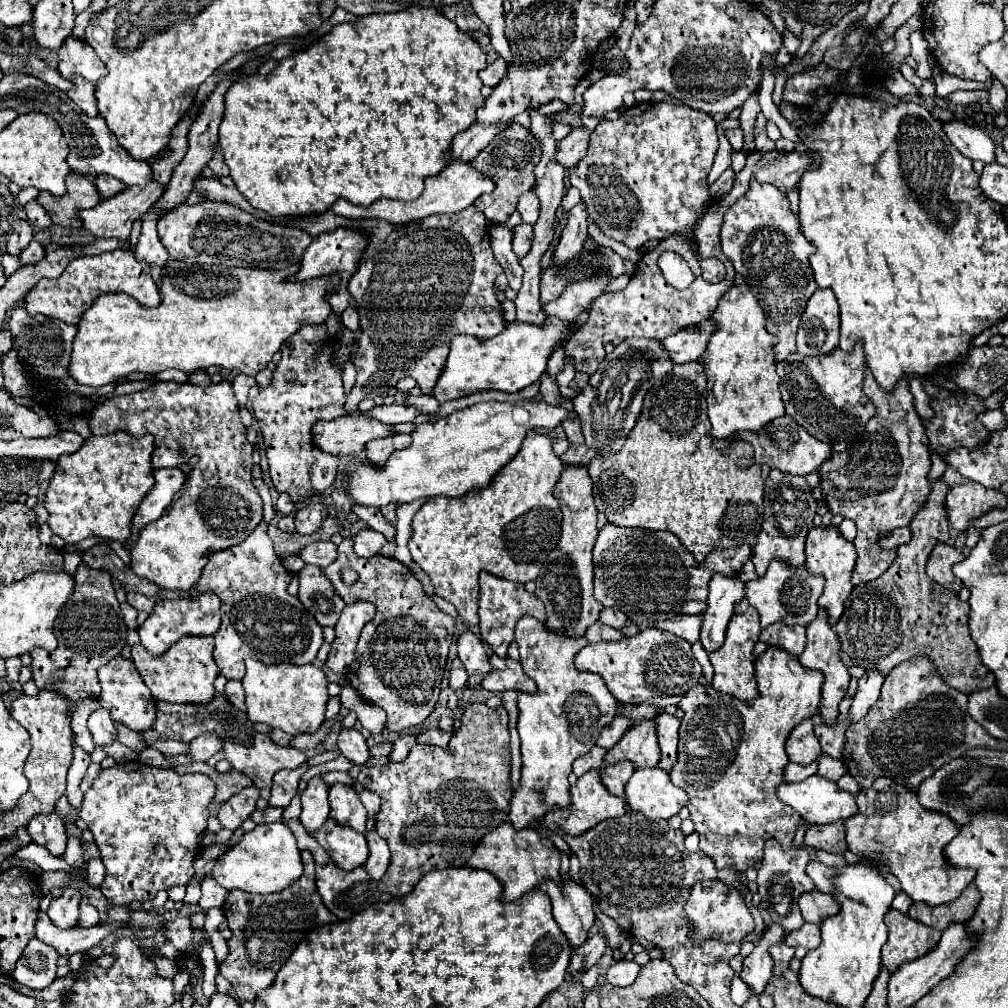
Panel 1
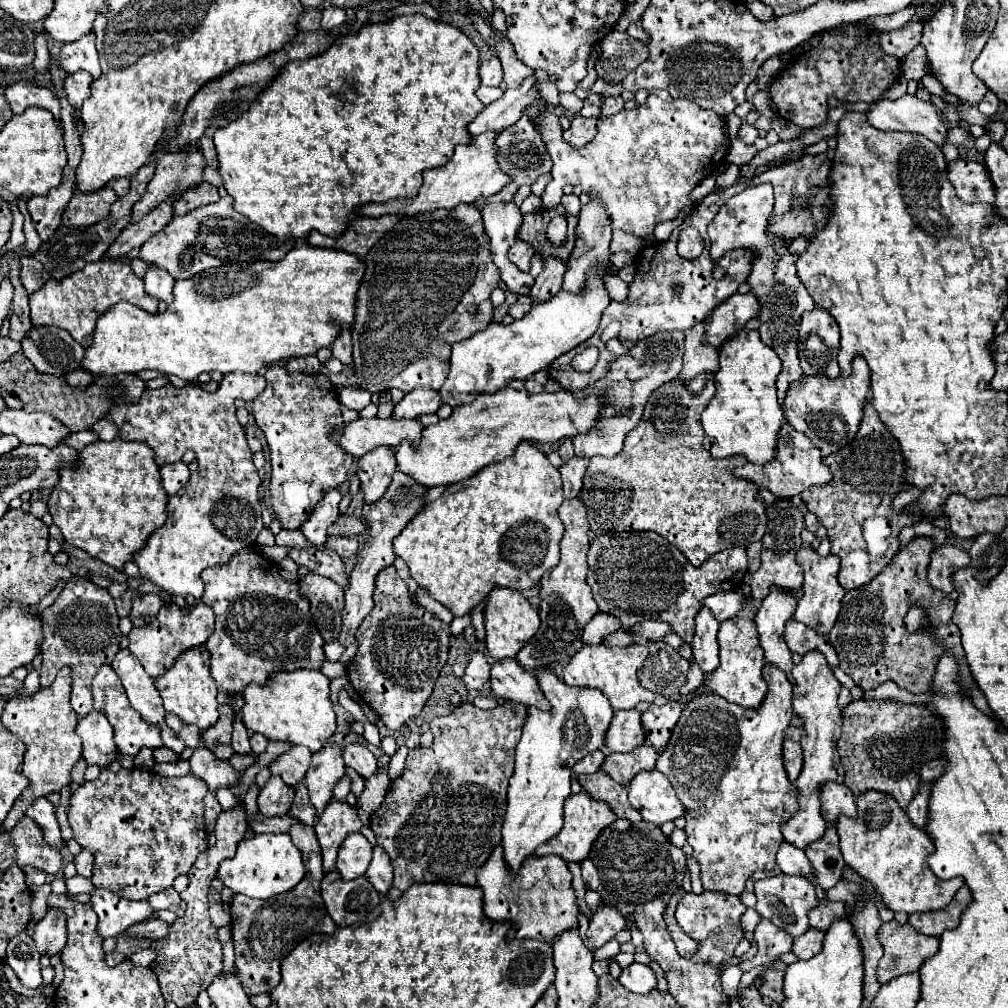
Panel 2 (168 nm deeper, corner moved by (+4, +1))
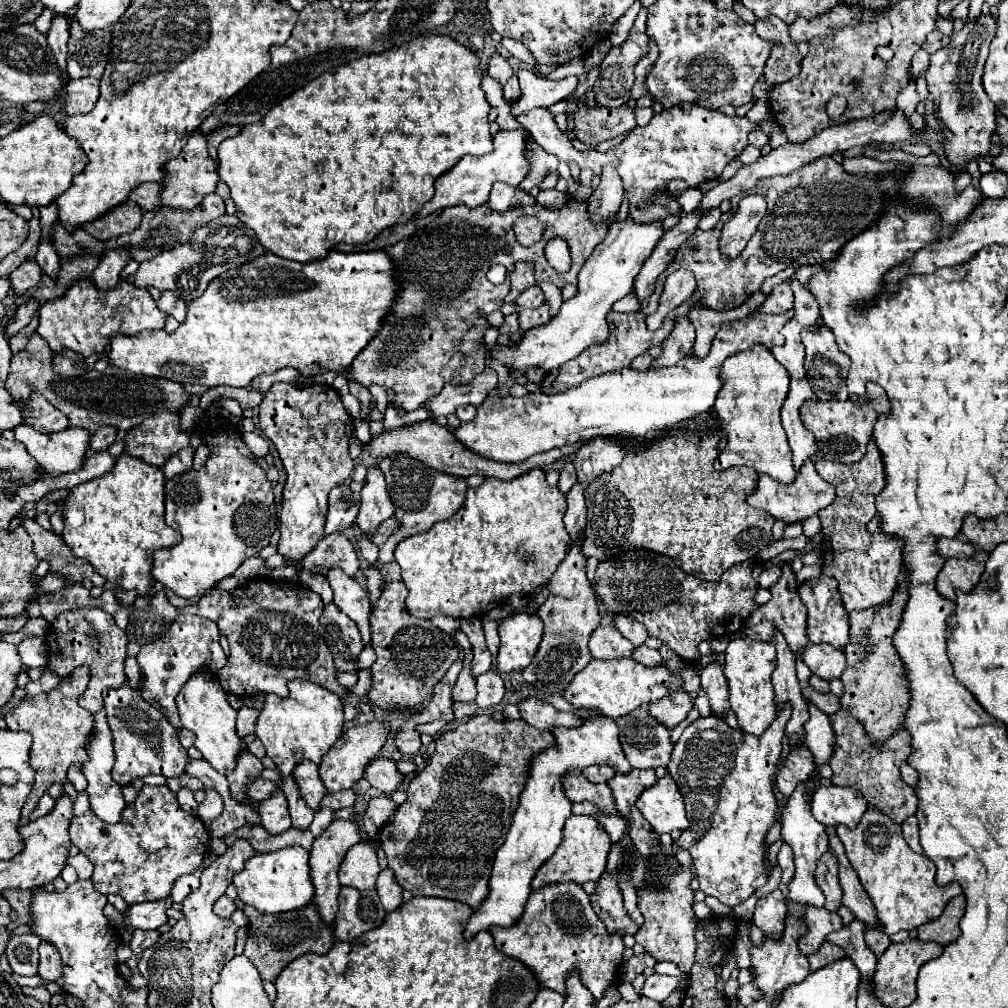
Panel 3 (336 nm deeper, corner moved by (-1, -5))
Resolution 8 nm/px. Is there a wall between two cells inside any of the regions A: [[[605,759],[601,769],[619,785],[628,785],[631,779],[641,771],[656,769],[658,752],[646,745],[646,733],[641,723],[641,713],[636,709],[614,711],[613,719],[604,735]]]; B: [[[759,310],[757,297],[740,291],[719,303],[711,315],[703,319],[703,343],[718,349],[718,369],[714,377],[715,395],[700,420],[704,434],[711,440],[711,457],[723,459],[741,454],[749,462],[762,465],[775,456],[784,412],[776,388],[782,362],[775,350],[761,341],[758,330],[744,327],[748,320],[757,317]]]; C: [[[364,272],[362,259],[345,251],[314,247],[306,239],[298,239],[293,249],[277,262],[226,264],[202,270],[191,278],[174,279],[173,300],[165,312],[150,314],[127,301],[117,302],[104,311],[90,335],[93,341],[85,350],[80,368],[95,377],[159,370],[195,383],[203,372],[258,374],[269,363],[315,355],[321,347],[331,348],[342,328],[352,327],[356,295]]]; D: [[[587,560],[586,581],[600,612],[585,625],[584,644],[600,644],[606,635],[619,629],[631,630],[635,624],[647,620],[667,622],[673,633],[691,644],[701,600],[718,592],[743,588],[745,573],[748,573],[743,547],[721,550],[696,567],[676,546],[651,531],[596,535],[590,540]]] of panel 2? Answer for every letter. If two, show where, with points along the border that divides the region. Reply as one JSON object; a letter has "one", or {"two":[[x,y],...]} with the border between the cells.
{"A":{"two":[[645,743],[643,742],[625,752],[606,752]]},"B":{"two":[[743,327],[737,328],[719,348]]},"C":"one","D":{"two":[[600,611],[612,613],[620,621],[622,628]]}}

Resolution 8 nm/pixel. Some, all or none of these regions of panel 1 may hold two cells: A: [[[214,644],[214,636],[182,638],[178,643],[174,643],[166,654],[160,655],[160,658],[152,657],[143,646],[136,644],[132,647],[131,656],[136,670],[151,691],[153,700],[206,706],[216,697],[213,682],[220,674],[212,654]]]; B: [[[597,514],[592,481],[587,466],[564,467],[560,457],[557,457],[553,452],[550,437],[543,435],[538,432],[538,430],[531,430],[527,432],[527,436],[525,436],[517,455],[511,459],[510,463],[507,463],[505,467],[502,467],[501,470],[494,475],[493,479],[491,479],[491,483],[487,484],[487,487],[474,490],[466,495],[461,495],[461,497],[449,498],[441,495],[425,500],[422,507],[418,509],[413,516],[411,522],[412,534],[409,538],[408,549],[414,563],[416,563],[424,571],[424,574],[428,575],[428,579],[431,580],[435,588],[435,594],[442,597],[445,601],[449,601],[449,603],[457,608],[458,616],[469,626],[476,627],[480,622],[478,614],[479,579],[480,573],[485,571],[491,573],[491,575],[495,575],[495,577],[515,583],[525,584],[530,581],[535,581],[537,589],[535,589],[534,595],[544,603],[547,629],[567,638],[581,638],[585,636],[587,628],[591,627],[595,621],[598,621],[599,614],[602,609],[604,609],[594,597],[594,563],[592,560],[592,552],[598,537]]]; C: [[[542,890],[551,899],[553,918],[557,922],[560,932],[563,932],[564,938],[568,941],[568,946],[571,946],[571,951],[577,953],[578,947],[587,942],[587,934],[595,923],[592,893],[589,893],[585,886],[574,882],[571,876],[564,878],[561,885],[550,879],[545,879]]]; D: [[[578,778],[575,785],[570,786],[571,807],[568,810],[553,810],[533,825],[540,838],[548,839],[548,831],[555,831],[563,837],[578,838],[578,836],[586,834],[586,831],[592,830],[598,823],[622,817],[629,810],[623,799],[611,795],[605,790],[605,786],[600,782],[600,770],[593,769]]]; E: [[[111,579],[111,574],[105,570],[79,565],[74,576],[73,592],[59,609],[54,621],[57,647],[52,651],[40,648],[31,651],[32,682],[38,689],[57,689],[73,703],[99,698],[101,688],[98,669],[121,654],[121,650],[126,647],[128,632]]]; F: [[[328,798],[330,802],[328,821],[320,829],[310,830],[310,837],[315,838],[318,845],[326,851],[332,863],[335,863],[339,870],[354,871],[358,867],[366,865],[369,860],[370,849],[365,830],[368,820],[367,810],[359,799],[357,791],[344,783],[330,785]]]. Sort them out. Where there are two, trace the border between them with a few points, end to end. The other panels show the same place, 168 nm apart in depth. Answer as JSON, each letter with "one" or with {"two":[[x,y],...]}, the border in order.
{"A":"one","B":{"two":[[564,467],[553,488],[553,495],[558,502],[561,512],[560,536],[534,580]]},"C":"one","D":"one","E":"one","F":{"two":[[329,818],[332,818],[336,823],[350,826],[356,831],[365,832]]}}

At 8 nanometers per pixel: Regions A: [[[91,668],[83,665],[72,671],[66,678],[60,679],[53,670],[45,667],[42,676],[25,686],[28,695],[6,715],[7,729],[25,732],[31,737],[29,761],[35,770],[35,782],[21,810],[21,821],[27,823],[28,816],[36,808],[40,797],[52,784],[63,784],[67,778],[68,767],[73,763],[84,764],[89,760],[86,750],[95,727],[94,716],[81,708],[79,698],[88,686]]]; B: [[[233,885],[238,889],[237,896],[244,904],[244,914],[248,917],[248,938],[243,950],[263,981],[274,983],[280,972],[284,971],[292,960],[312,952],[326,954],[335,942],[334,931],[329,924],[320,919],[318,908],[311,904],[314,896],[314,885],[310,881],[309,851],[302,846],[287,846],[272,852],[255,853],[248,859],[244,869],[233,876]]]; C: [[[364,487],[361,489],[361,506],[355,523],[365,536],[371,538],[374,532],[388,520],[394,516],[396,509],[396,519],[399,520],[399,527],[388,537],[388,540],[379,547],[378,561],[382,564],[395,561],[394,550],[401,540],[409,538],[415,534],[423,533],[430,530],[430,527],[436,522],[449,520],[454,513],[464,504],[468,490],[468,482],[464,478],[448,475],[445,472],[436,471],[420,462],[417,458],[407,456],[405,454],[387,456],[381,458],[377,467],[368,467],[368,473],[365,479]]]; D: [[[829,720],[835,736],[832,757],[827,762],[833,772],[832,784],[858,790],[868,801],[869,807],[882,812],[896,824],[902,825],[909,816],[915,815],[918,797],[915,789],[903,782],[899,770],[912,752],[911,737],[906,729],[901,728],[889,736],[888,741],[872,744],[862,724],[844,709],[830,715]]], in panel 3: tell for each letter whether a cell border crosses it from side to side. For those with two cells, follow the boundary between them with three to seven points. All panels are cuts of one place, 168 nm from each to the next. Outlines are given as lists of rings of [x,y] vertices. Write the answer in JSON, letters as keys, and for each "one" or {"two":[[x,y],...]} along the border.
{"A":{"two":[[61,679],[48,691],[28,695]]},"B":{"two":[[310,903],[297,909],[276,914],[263,913],[249,904],[246,905]]},"C":{"two":[[376,467],[383,474],[387,494],[395,508]]},"D":"one"}

